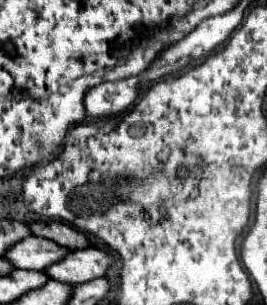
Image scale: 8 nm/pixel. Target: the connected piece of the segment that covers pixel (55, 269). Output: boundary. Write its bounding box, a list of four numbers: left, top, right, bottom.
[46,247,114,285]

